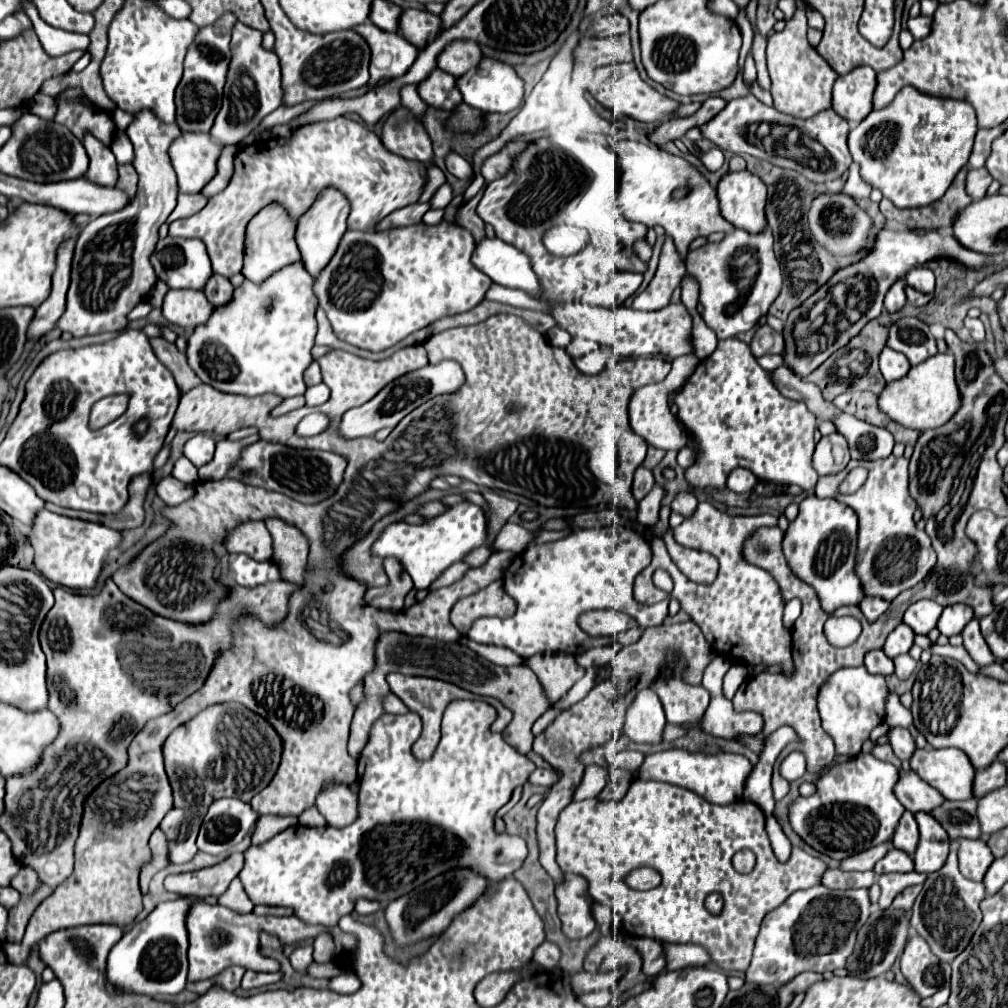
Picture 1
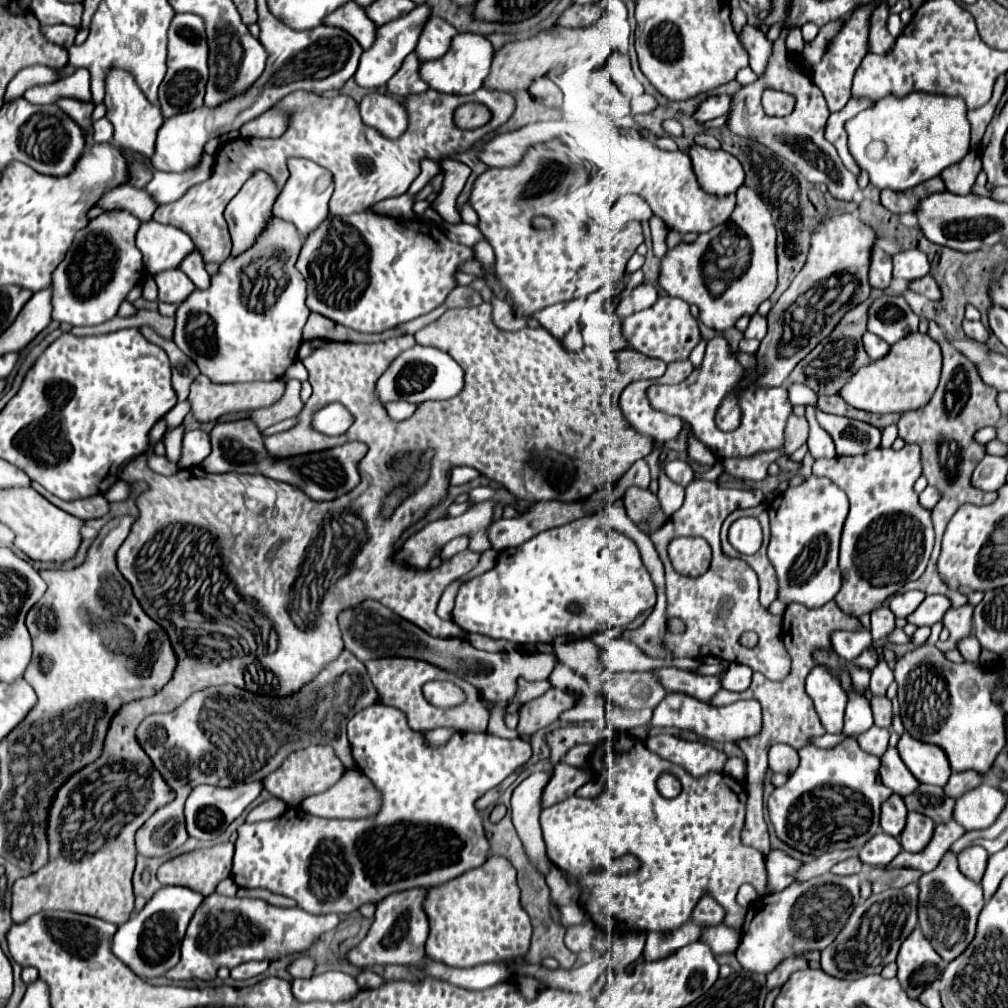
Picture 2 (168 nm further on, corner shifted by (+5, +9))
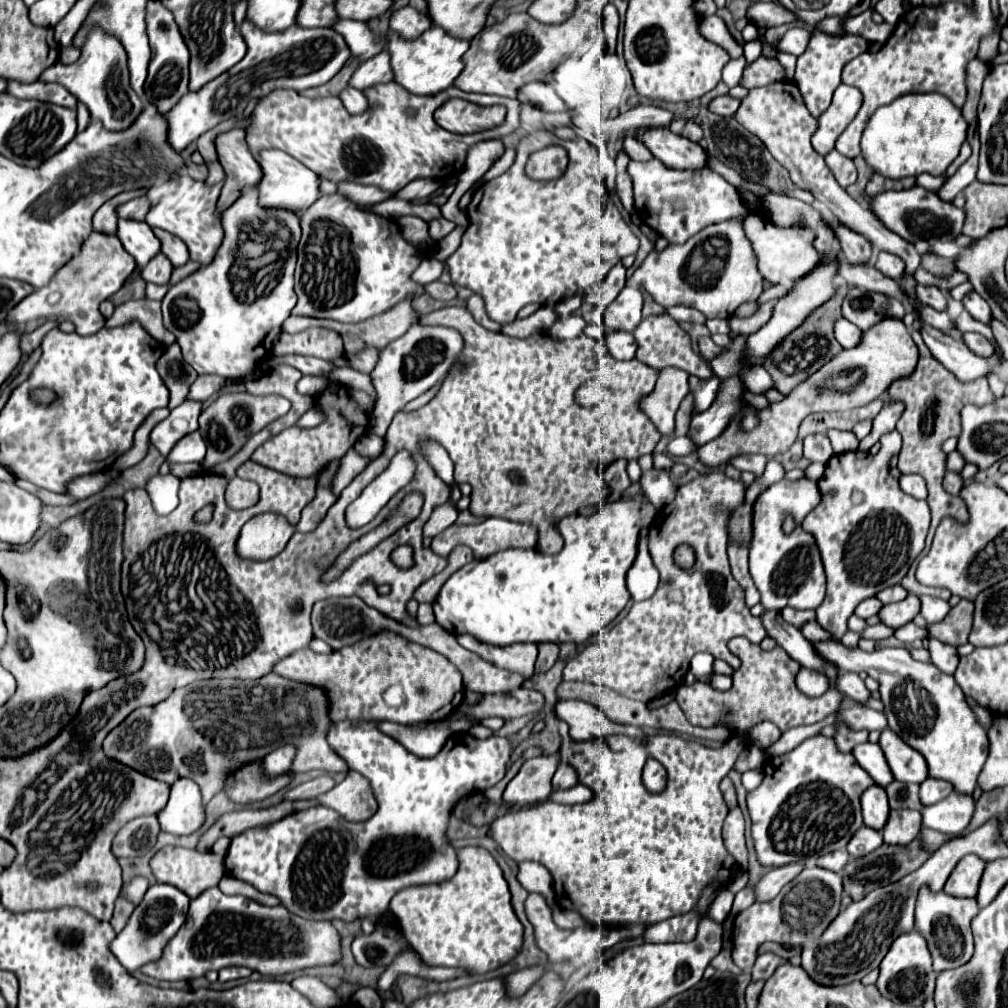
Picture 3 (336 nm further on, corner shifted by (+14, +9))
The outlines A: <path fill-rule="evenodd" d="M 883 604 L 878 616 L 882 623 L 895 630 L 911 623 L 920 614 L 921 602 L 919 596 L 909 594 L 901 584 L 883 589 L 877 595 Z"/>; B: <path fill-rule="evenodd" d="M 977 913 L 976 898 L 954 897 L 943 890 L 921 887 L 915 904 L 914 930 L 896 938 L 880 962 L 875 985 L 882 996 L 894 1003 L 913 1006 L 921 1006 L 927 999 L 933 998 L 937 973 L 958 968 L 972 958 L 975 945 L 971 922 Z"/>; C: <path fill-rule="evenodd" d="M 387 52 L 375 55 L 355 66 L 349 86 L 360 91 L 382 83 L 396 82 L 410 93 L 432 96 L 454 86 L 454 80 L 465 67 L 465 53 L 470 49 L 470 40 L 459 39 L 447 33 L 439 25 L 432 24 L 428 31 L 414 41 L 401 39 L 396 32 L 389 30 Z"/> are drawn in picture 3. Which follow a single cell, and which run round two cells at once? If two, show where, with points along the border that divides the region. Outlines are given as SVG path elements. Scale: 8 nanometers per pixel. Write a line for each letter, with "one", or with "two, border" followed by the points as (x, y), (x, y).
A: two, border (908, 593), (898, 602), (883, 605)
B: two, border (916, 928), (926, 943), (932, 959), (932, 968), (936, 973)
C: two, border (387, 52), (390, 56), (390, 66), (394, 81)

